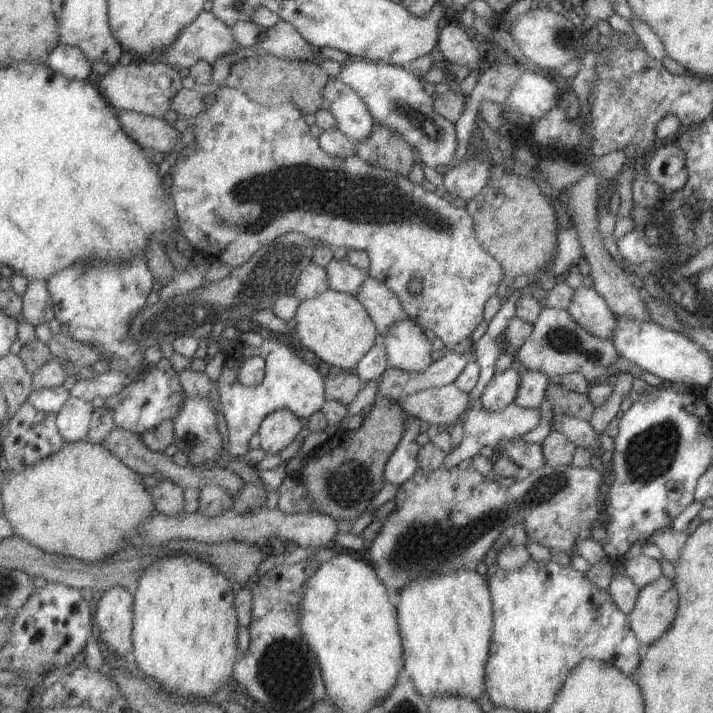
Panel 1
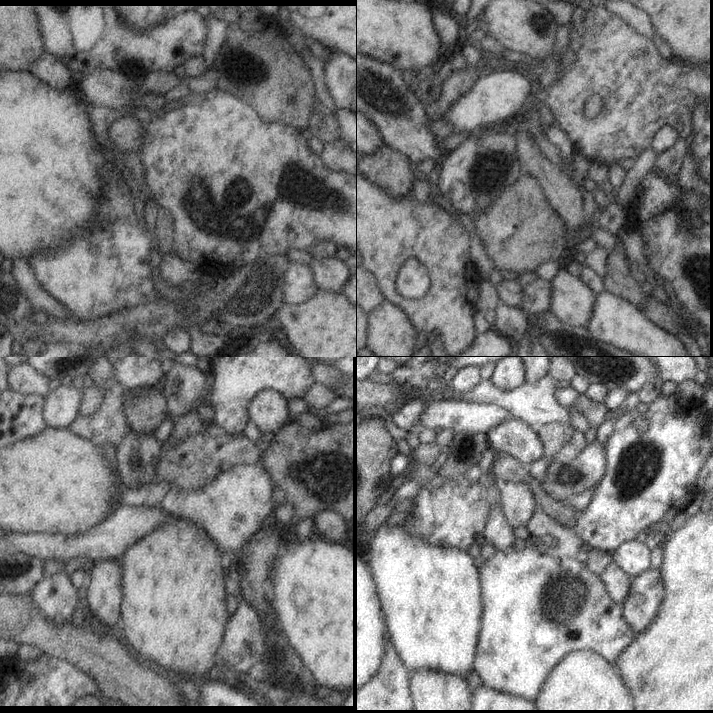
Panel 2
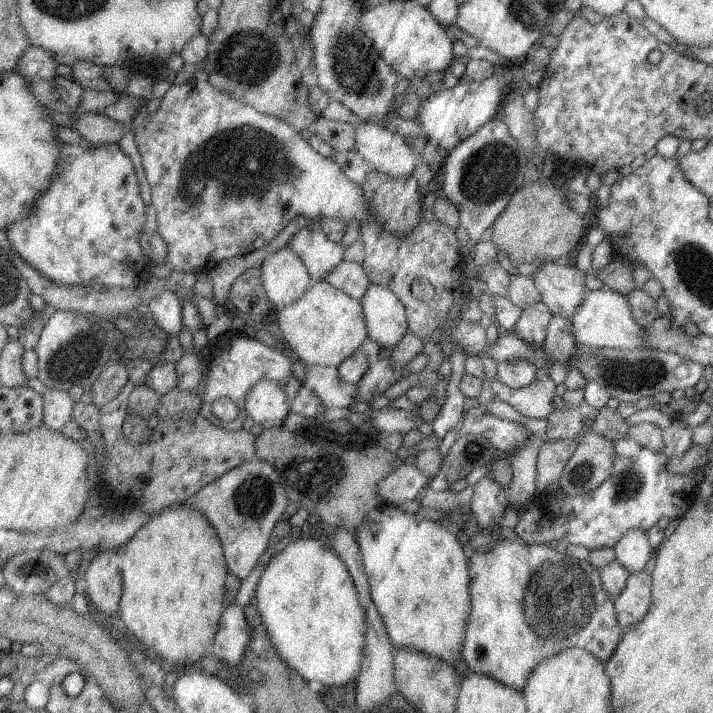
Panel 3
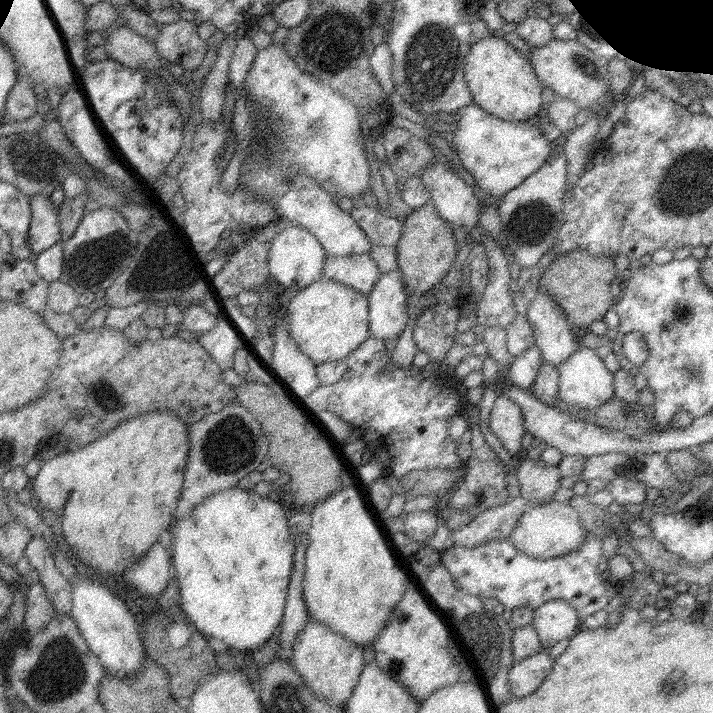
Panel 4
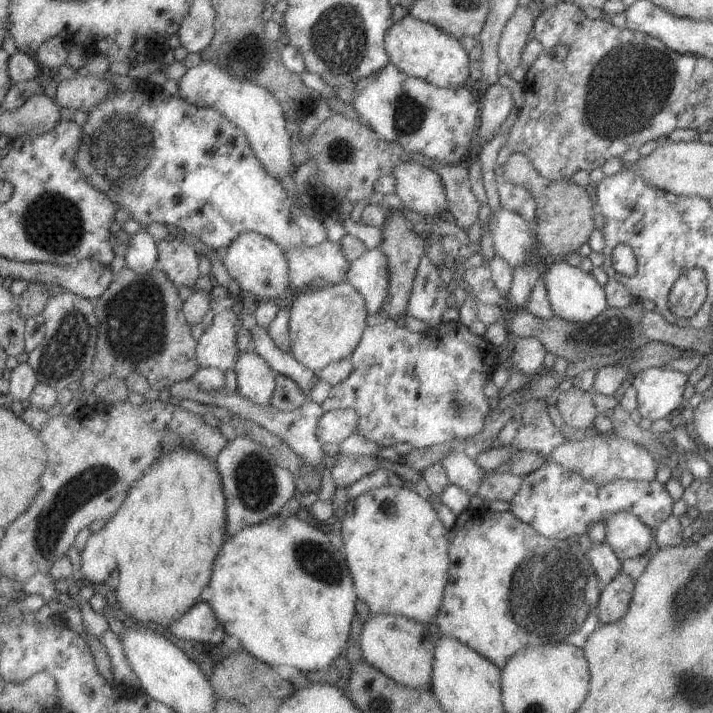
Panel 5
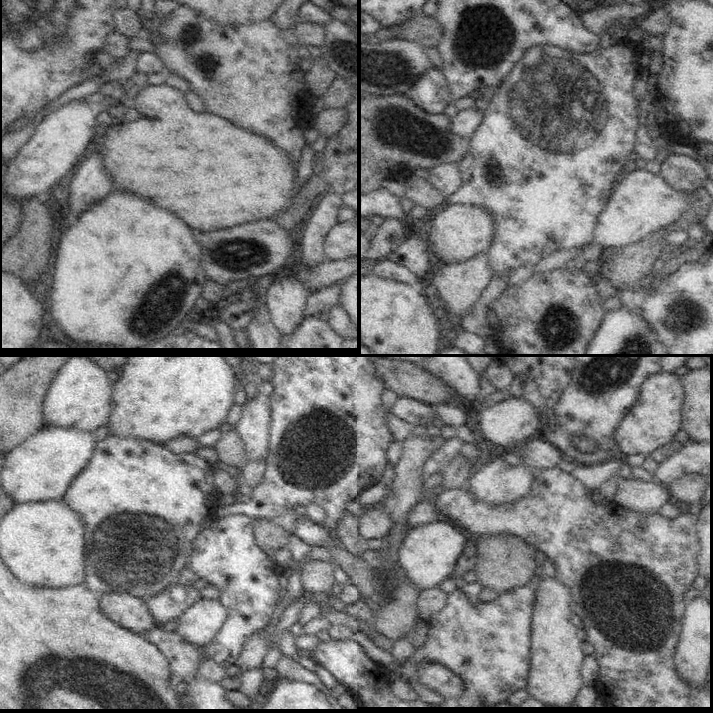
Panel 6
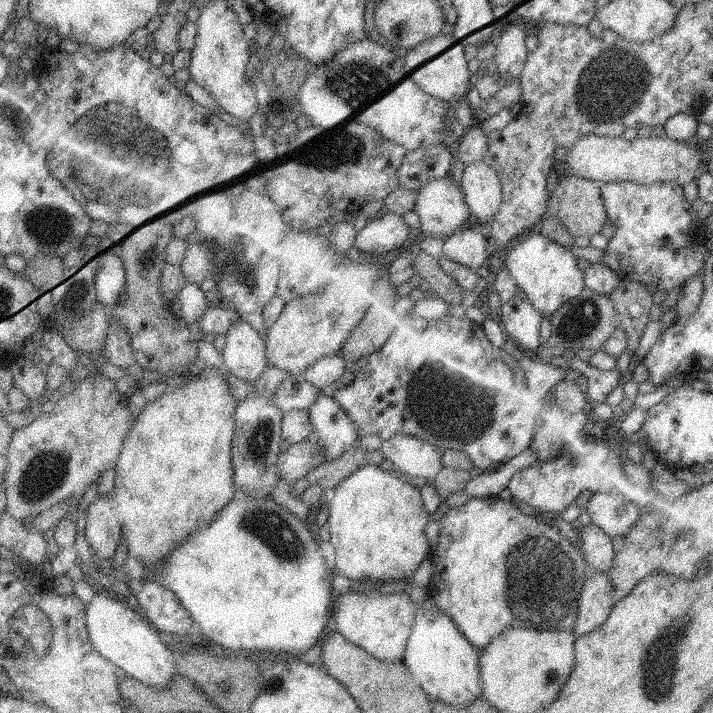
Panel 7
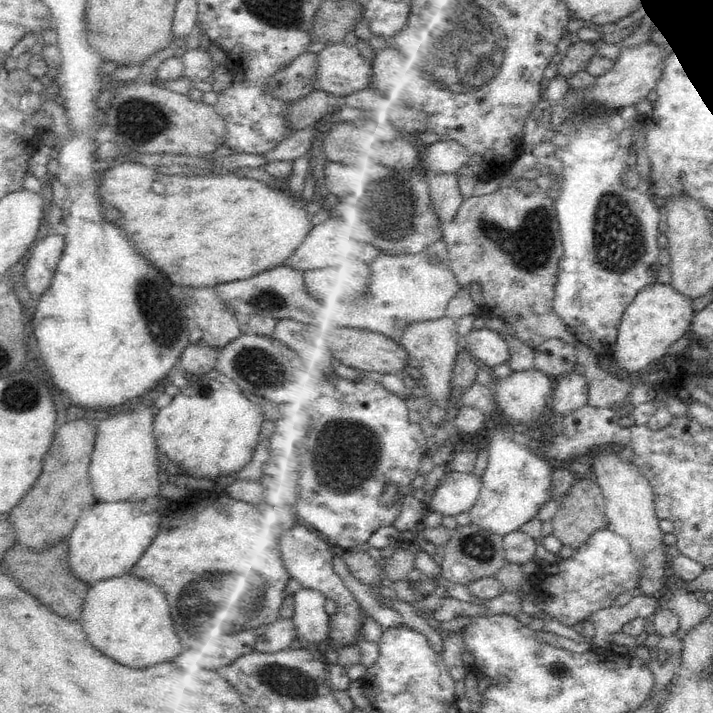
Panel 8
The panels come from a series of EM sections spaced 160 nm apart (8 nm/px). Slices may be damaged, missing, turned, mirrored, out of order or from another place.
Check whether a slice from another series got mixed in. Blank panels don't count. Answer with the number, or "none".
none

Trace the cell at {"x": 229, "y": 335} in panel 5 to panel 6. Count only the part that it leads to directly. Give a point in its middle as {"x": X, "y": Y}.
{"x": 380, "y": 202}

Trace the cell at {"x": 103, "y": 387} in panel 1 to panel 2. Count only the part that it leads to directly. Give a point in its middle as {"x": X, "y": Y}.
{"x": 136, "y": 369}

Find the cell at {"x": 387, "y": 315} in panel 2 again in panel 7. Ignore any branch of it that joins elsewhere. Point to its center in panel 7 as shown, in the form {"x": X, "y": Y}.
{"x": 383, "y": 235}

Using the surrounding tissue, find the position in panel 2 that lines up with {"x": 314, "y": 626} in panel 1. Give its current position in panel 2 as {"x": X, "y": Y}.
{"x": 310, "y": 619}

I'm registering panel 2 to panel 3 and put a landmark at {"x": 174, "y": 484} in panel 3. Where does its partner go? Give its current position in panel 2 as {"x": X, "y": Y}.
{"x": 170, "y": 477}

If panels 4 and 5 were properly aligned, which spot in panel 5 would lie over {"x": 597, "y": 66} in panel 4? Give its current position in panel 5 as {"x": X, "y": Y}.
{"x": 503, "y": 5}

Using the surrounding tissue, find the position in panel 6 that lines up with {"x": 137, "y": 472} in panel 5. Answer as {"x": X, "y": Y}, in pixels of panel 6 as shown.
{"x": 233, "y": 134}

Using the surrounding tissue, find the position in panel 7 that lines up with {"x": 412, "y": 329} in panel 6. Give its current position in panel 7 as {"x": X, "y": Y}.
{"x": 334, "y": 298}

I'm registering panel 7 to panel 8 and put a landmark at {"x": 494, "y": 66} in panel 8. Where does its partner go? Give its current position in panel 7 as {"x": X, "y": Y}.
{"x": 146, "y": 131}

